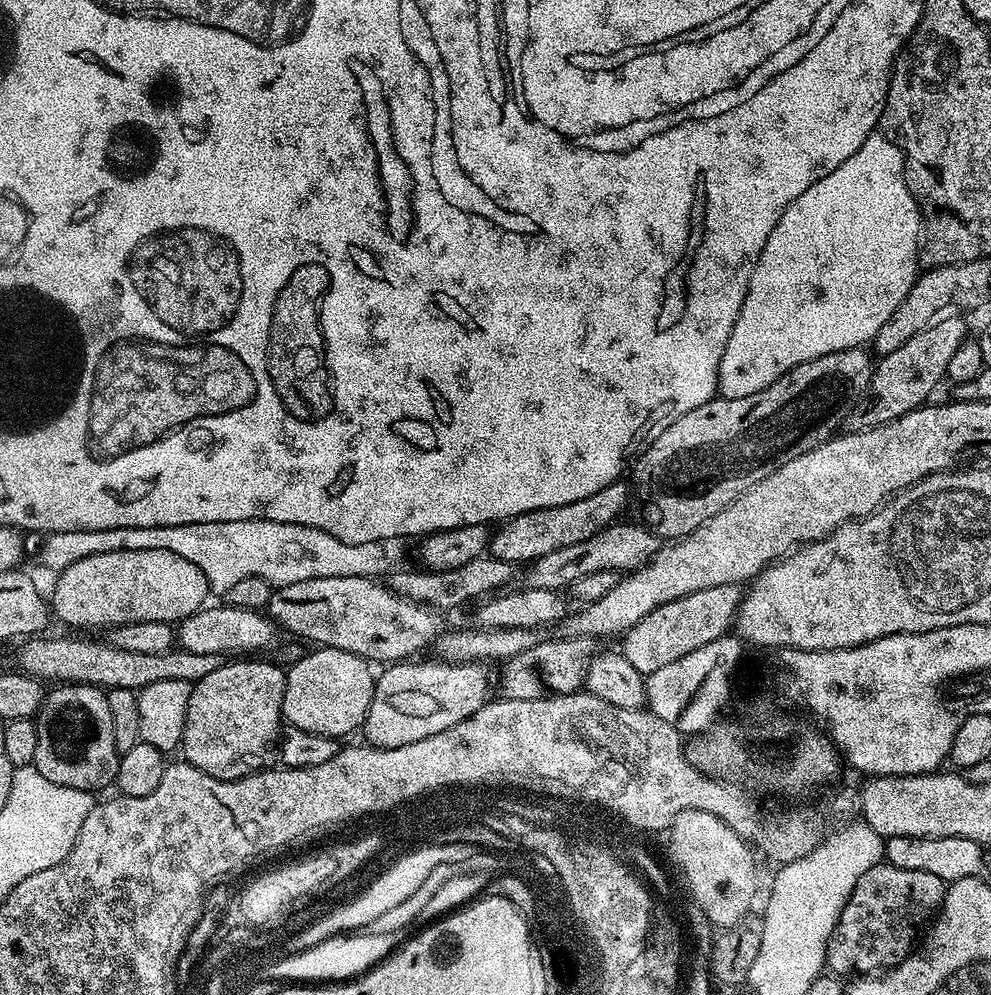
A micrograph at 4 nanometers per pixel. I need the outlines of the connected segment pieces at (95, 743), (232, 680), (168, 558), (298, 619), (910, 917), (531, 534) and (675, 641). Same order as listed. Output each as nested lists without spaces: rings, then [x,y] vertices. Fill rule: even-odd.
[[[66,684],[47,693],[44,705],[34,717],[38,730],[38,750],[34,752],[32,764],[42,774],[42,778],[50,778],[50,782],[58,782],[58,786],[70,786],[74,790],[99,793],[99,788],[111,789],[116,783],[121,752],[114,742],[114,714],[110,714],[110,702],[105,689],[95,688],[92,684]]]
[[[236,658],[233,664],[221,662],[218,670],[192,685],[190,706],[186,706],[186,726],[182,730],[180,748],[183,759],[198,770],[219,780],[241,780],[253,772],[263,772],[278,760],[278,745],[282,727],[282,698],[285,669],[279,663],[267,664],[264,658]]]
[[[114,550],[110,554],[92,554],[90,558],[82,558],[82,562],[74,562],[74,566],[66,566],[66,570],[62,570],[56,577],[56,585],[52,588],[52,596],[50,592],[50,608],[54,613],[55,619],[56,616],[64,624],[69,624],[69,629],[78,630],[74,628],[101,628],[101,630],[107,629],[109,626],[115,626],[118,624],[129,624],[130,622],[162,622],[163,624],[175,625],[181,620],[185,620],[190,614],[197,612],[199,608],[205,607],[206,601],[204,600],[207,596],[210,596],[210,589],[208,583],[206,582],[206,574],[202,574],[202,570],[198,570],[198,566],[194,566],[194,562],[190,562],[187,558],[181,558],[178,554],[170,554],[170,550]]]
[[[359,576],[358,578],[310,578],[306,582],[290,582],[290,586],[282,586],[281,588],[276,588],[273,591],[270,602],[266,609],[266,615],[273,624],[276,625],[277,629],[283,630],[284,628],[288,632],[293,632],[296,637],[301,641],[313,640],[313,645],[322,648],[333,648],[334,650],[346,650],[350,654],[358,654],[364,660],[369,662],[375,662],[375,660],[381,660],[381,665],[387,666],[393,662],[404,662],[412,656],[415,652],[420,652],[424,647],[435,645],[436,641],[444,635],[446,631],[446,625],[444,625],[443,611],[432,608],[428,604],[419,604],[414,602],[408,596],[400,596],[395,592],[394,589],[388,587],[387,583],[381,582],[379,579],[373,578],[371,576]]]
[[[887,862],[878,863],[866,870],[866,874],[858,878],[858,886],[854,886],[838,918],[834,934],[828,940],[827,971],[840,978],[856,978],[861,974],[879,974],[901,964],[908,953],[913,951],[922,929],[939,913],[945,891],[946,884],[942,878],[926,874],[925,871],[902,870]]]
[[[617,482],[598,490],[598,494],[590,494],[590,498],[581,498],[579,502],[570,502],[566,506],[543,508],[515,516],[513,520],[503,521],[491,533],[490,555],[510,562],[513,566],[524,563],[527,565],[546,554],[554,554],[554,550],[562,550],[562,546],[574,546],[577,542],[586,542],[586,538],[617,523],[629,504],[629,485]]]
[[[727,584],[710,586],[710,590],[694,590],[694,594],[686,594],[674,602],[666,602],[650,610],[650,614],[646,614],[642,622],[623,633],[622,655],[643,676],[649,676],[654,670],[662,670],[662,666],[670,666],[670,662],[678,662],[678,658],[694,650],[702,650],[706,642],[714,642],[729,635],[741,599],[741,585]]]

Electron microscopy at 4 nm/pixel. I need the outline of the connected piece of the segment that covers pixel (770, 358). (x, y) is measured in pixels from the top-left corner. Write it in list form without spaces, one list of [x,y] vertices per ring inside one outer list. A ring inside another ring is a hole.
[[[873,134],[866,138],[866,142],[862,142],[862,146],[858,146],[858,150],[854,150],[854,154],[850,158],[846,158],[846,162],[842,162],[842,166],[838,166],[838,170],[830,170],[830,174],[826,174],[826,178],[822,178],[818,182],[814,182],[814,186],[810,186],[810,190],[806,190],[794,202],[790,202],[790,206],[778,218],[778,222],[774,226],[774,230],[770,230],[770,238],[766,238],[766,246],[762,246],[762,254],[758,258],[758,262],[754,266],[754,274],[750,274],[750,282],[746,290],[746,298],[742,302],[742,310],[738,310],[738,318],[734,322],[734,330],[730,330],[730,338],[726,342],[726,350],[722,350],[722,362],[718,366],[718,384],[717,389],[720,396],[726,398],[746,398],[746,394],[758,394],[758,390],[762,390],[766,386],[770,386],[782,374],[789,372],[794,366],[798,366],[802,362],[810,362],[814,358],[822,358],[822,354],[834,354],[838,350],[846,350],[847,348],[859,348],[875,341],[878,330],[882,330],[882,326],[886,326],[886,322],[890,318],[890,314],[894,314],[894,310],[898,310],[898,306],[902,302],[902,298],[906,298],[906,294],[912,288],[912,283],[916,281],[918,275],[918,249],[922,239],[922,217],[920,215],[920,207],[917,206],[915,198],[906,194],[906,185],[904,182],[904,154],[899,146],[893,140],[887,140],[882,134]]]

